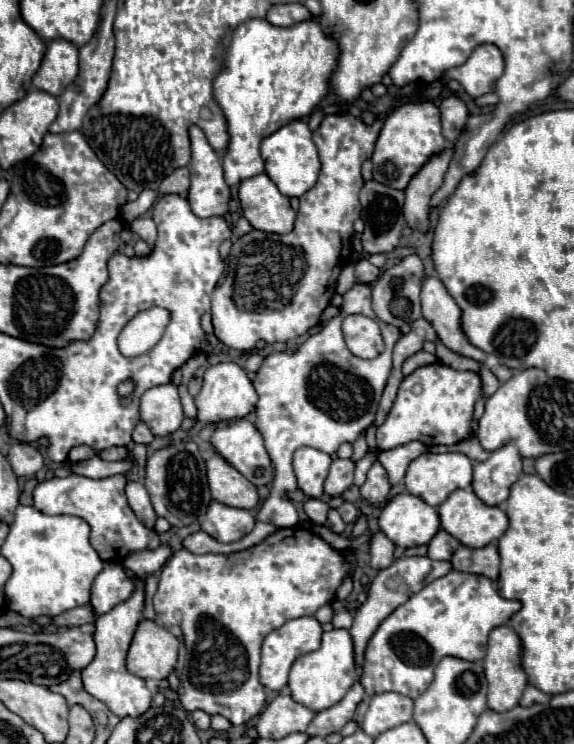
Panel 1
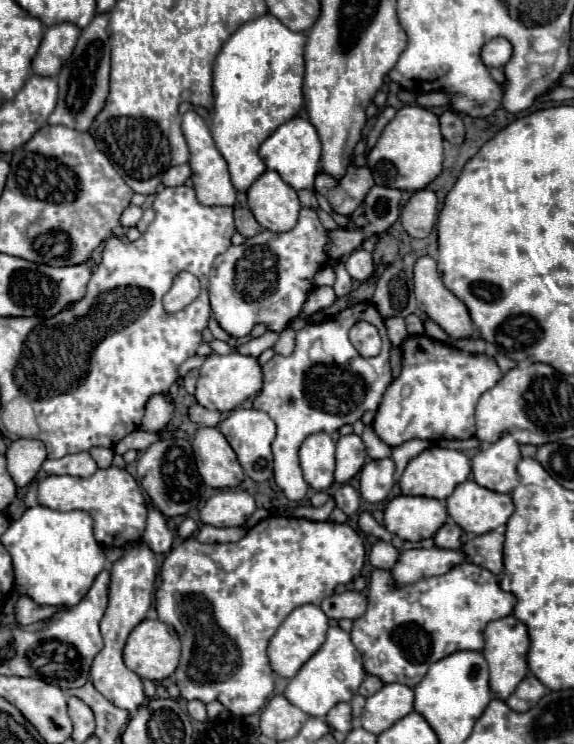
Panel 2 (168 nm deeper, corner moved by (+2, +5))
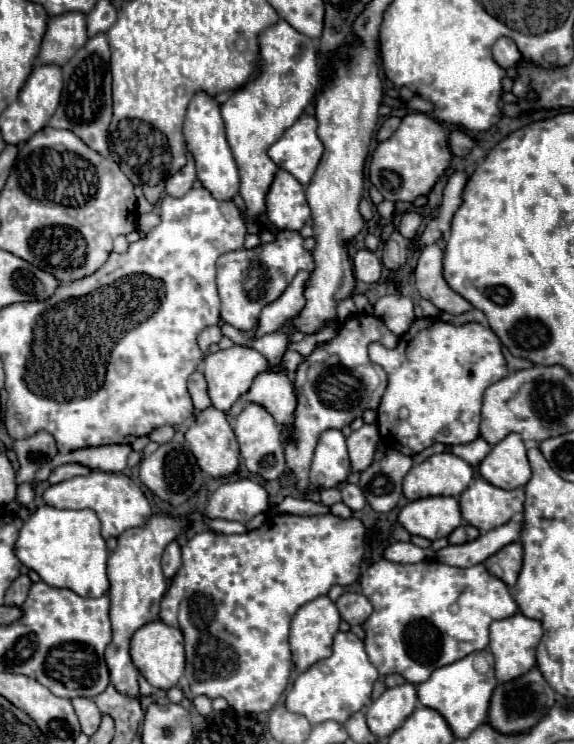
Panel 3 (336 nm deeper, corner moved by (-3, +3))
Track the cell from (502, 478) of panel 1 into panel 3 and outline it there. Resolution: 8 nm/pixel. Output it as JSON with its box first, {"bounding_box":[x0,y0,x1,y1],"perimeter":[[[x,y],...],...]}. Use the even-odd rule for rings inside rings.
{"bounding_box":[480,432,532,490],"perimeter":[[[512,432],[502,442],[494,444],[490,454],[480,464],[480,474],[498,488],[514,490],[524,486],[532,472],[522,438]]]}

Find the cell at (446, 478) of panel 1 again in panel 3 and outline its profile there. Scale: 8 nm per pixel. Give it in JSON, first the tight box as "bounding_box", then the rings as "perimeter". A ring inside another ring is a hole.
{"bounding_box":[404,452,474,500],"perimeter":[[[452,452],[434,454],[414,464],[404,476],[404,496],[418,500],[426,496],[458,496],[472,482],[474,470]]]}

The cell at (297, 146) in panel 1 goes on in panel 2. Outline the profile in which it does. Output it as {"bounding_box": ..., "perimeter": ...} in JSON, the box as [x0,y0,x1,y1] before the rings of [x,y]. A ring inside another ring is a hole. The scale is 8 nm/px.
{"bounding_box":[259,116,321,190],"perimeter":[[[301,116],[291,118],[289,122],[281,124],[259,148],[259,156],[263,156],[265,166],[269,170],[275,170],[291,188],[295,190],[313,190],[315,174],[319,172],[319,160],[321,160],[321,142],[319,136],[309,120],[303,120]]]}

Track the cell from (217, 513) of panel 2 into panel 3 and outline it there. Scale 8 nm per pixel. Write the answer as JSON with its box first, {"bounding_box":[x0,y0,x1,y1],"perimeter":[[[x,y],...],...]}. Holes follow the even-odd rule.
{"bounding_box":[206,478,268,524],"perimeter":[[[248,478],[222,484],[206,506],[208,518],[224,518],[246,524],[256,514],[268,510],[268,492]]]}

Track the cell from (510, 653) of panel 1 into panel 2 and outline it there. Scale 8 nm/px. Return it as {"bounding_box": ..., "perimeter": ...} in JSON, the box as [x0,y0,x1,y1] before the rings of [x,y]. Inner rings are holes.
{"bounding_box":[483,616,529,700],"perimeter":[[[505,616],[501,620],[489,622],[489,626],[485,628],[483,656],[489,664],[489,674],[491,674],[489,688],[497,698],[507,700],[513,694],[513,690],[517,688],[517,684],[527,676],[527,650],[529,650],[527,628],[515,616]]]}

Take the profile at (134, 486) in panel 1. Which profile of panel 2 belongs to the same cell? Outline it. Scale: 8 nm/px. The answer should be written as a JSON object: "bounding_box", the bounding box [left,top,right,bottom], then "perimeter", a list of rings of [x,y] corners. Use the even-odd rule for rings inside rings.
{"bounding_box":[143,502,173,554],"perimeter":[[[145,502],[147,506],[147,528],[143,532],[143,542],[157,554],[163,554],[171,548],[173,544],[173,534],[165,524],[165,516],[151,504]]]}

